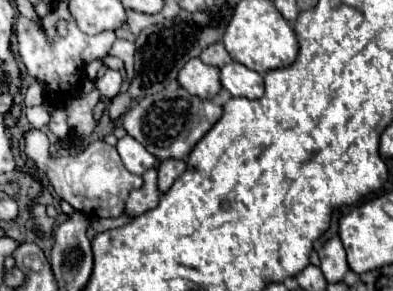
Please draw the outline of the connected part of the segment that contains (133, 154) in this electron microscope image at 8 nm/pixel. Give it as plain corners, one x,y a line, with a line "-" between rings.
125,136
117,142
117,152
125,164
125,168
133,174
143,174
145,170
153,168
155,166
155,156
149,154
139,142
135,142
135,138
131,136

